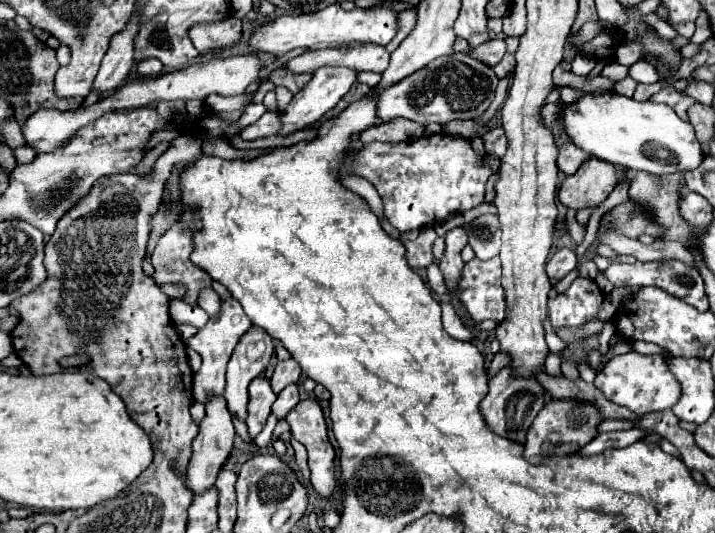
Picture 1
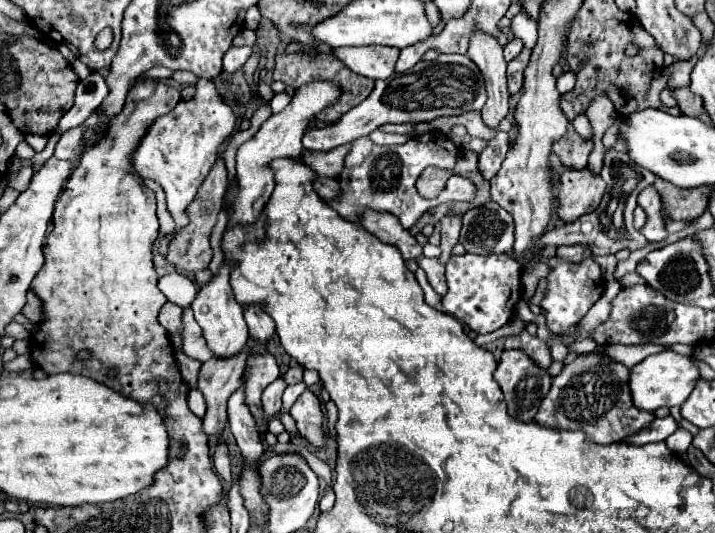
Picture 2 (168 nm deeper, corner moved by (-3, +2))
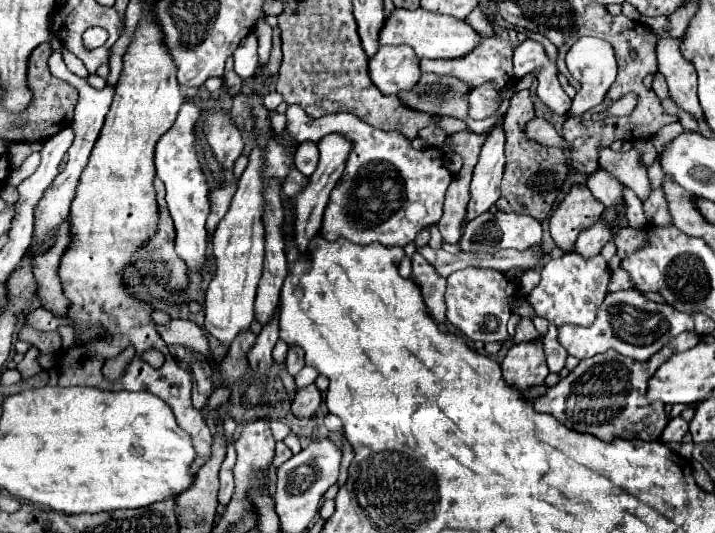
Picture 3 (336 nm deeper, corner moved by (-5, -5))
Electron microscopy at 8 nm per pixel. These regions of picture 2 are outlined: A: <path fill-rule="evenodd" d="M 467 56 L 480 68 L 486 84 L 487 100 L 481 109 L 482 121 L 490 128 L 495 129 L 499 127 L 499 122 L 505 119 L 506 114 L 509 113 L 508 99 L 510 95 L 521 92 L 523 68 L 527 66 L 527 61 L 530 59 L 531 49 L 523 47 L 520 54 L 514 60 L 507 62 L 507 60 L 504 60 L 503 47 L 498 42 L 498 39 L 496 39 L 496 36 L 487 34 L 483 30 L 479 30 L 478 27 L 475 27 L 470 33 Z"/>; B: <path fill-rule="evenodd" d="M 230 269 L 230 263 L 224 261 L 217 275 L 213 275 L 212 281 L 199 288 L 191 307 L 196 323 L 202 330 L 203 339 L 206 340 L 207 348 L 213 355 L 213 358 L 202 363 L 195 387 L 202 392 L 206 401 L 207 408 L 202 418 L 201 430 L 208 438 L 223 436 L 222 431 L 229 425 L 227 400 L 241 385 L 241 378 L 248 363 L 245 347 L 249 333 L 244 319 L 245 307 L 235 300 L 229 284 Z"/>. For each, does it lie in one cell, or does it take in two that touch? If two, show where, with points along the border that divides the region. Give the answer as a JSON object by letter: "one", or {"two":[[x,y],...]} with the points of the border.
{"A":{"two":[[507,62],[506,87],[511,94]]},"B":{"two":[[244,350],[229,358],[213,357]]}}

